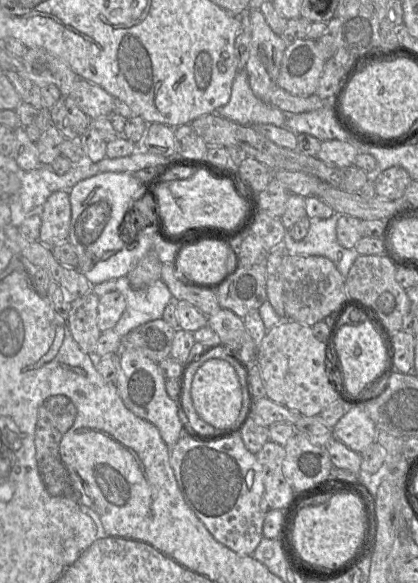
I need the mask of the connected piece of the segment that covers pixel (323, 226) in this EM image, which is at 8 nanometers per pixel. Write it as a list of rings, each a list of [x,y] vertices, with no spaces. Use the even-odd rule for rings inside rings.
[[[334,212],[327,219],[311,219],[307,235],[299,241],[294,240],[286,230],[282,250],[290,255],[326,257],[345,278],[359,254],[355,248],[346,249],[338,241],[336,227],[340,215],[346,214]]]

